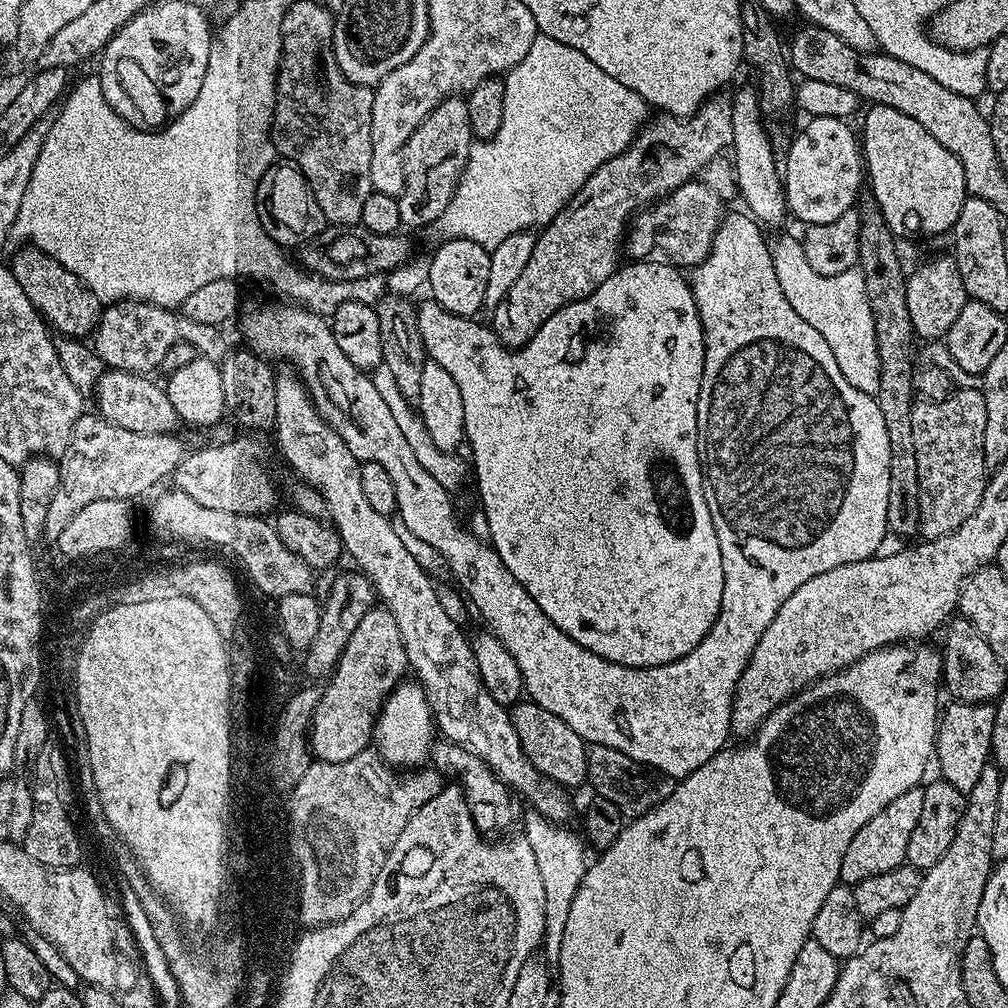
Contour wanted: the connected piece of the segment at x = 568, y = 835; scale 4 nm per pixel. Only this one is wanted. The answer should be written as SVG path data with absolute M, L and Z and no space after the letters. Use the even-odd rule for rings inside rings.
M532 810L523 817L522 825L524 824L524 828L522 828L522 835L528 839L530 842L530 850L534 850L534 859L538 862L538 875L542 878L542 890L546 894L544 899L544 904L542 905L542 910L544 911L544 939L542 941L542 952L545 957L549 961L556 962L560 959L560 947L562 946L562 933L566 930L566 918L570 918L570 905L574 903L574 894L578 894L578 886L582 886L582 878L584 877L584 869L586 867L586 859L584 860L584 850L580 846L581 837L571 832L570 829L564 828L568 826L561 826L555 820L548 820L547 817L541 816L539 812Z

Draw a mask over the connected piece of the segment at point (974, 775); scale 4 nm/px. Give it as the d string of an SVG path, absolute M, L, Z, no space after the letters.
M952 702L949 705L949 708L945 707L938 716L934 764L935 767L936 764L940 767L939 779L950 782L950 786L958 786L958 790L967 793L975 786L982 770L990 763L996 709L991 703Z

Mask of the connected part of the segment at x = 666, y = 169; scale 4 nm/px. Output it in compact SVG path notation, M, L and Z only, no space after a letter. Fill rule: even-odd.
M717 94L708 97L693 116L681 118L667 114L653 115L636 133L622 155L610 158L605 164L598 166L594 174L590 174L590 178L576 191L574 198L570 198L567 206L550 223L539 229L534 254L530 254L530 262L526 262L518 282L514 282L514 286L510 286L508 291L506 307L503 309L505 320L498 327L500 343L508 348L521 348L526 342L530 342L530 338L534 338L546 318L550 318L567 304L586 298L591 292L598 290L598 286L602 286L606 278L616 273L621 263L622 241L628 231L630 217L640 209L669 196L686 181L699 177L709 162L717 159L723 153L720 151L731 145L731 108L731 99L727 95L724 97L724 94Z

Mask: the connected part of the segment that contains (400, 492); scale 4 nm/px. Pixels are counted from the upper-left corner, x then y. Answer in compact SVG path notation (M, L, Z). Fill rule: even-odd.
M732 211L725 215L720 222L720 228L716 231L708 257L696 265L690 276L694 302L700 315L700 325L704 331L704 369L702 370L702 386L698 394L698 438L700 439L698 454L704 479L706 506L710 506L710 518L714 522L714 530L718 534L718 546L722 550L722 570L724 571L722 606L714 626L708 631L706 638L702 638L702 642L698 642L698 646L694 646L694 650L690 650L690 654L669 664L653 668L627 668L621 664L610 662L606 658L586 650L586 646L578 646L578 642L574 642L574 638L570 638L562 630L558 630L558 626L554 626L554 622L550 622L550 618L546 618L546 614L542 614L538 602L534 602L534 598L530 598L530 594L522 586L522 582L518 582L514 578L514 574L510 574L510 570L506 570L506 562L502 562L502 558L498 558L491 543L478 539L465 525L464 528L460 525L460 520L456 517L456 508L452 505L453 493L447 492L426 471L426 466L422 466L422 462L418 462L414 450L410 450L410 445L406 443L402 430L396 425L394 417L390 415L386 401L378 394L371 375L365 369L354 366L354 362L350 362L350 358L346 358L346 354L342 354L338 342L334 342L331 323L325 317L301 307L297 303L276 302L280 304L264 304L261 308L250 309L248 313L245 311L238 320L238 325L240 324L245 338L248 339L247 347L251 351L257 352L272 362L285 360L286 363L293 364L293 366L288 366L295 369L300 379L303 380L305 388L308 389L308 395L312 397L314 406L320 411L324 421L334 429L338 438L342 438L342 442L346 442L346 446L350 446L350 454L354 454L354 458L361 462L378 462L378 466L384 467L386 474L390 474L390 479L394 481L394 494L398 498L396 503L398 518L406 524L406 529L410 530L416 538L422 539L427 545L436 549L441 561L444 559L448 563L448 568L452 571L453 576L451 579L458 585L459 591L466 597L467 603L473 609L476 607L480 611L481 618L492 627L493 634L500 639L499 647L505 648L510 654L510 658L514 658L514 662L518 662L518 670L524 679L524 692L527 699L542 706L542 710L550 710L550 714L558 714L558 718L562 718L562 722L566 722L566 726L570 726L570 730L574 730L574 734L578 734L589 745L601 744L610 746L614 750L622 750L622 754L630 754L630 758L634 758L644 767L656 768L659 772L665 772L667 776L673 778L689 776L691 772L698 770L698 766L710 762L710 758L714 758L714 754L718 754L729 743L732 730L732 702L736 698L738 678L742 678L742 670L746 670L746 666L750 662L750 658L754 654L754 646L758 646L762 634L766 634L766 626L770 626L770 622L774 622L774 614L778 614L778 610L782 610L782 602L786 602L786 598L790 598L790 594L794 594L794 590L798 590L798 586L802 586L802 582L810 582L810 578L814 578L818 574L826 574L826 570L834 570L834 566L872 559L879 553L882 538L889 535L886 522L886 501L888 491L890 491L890 441L886 435L886 422L882 419L882 410L878 406L875 396L868 396L862 390L854 390L854 386L850 386L850 382L846 382L842 370L838 370L834 350L830 350L830 346L826 346L826 338L822 338L822 334L818 334L818 330L814 330L814 326L810 326L810 322L806 322L804 319L798 318L798 314L794 314L794 306L790 306L790 302L786 302L786 294L782 294L782 286L778 286L778 274L774 274L772 250L769 241L767 239L764 241L764 236L760 233L761 225L751 215L743 215L739 216L738 213Z

